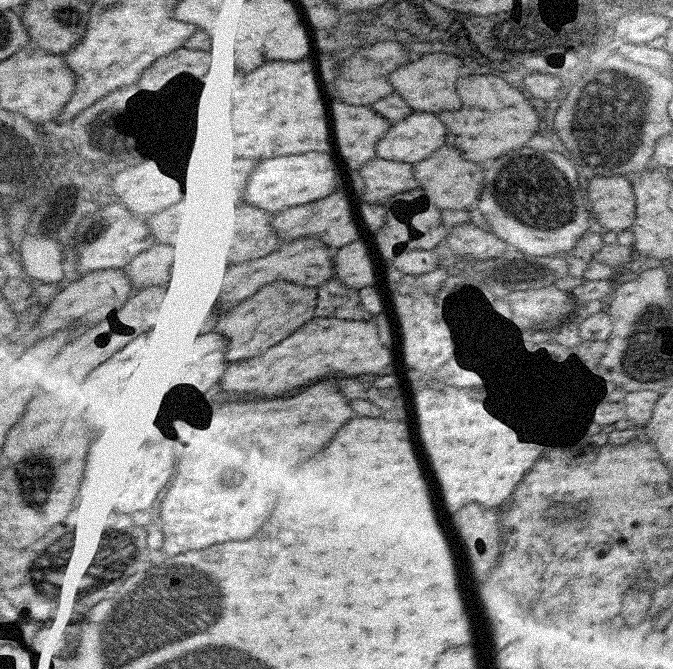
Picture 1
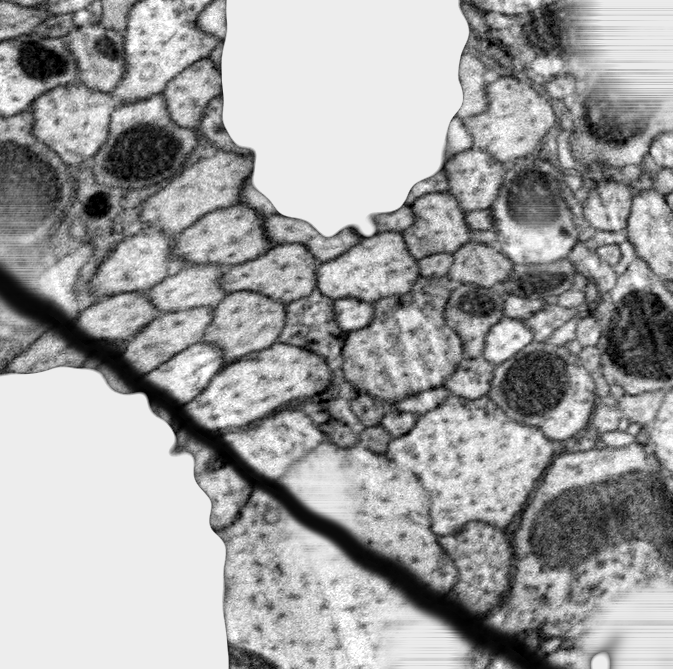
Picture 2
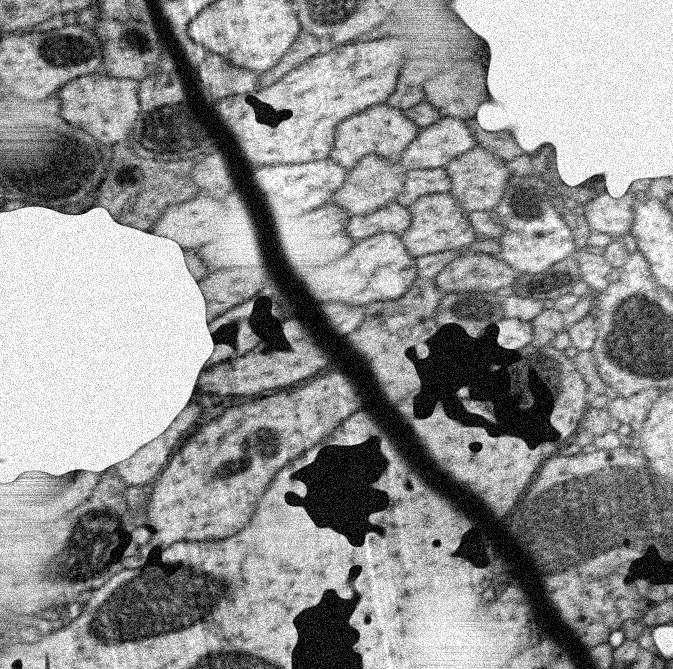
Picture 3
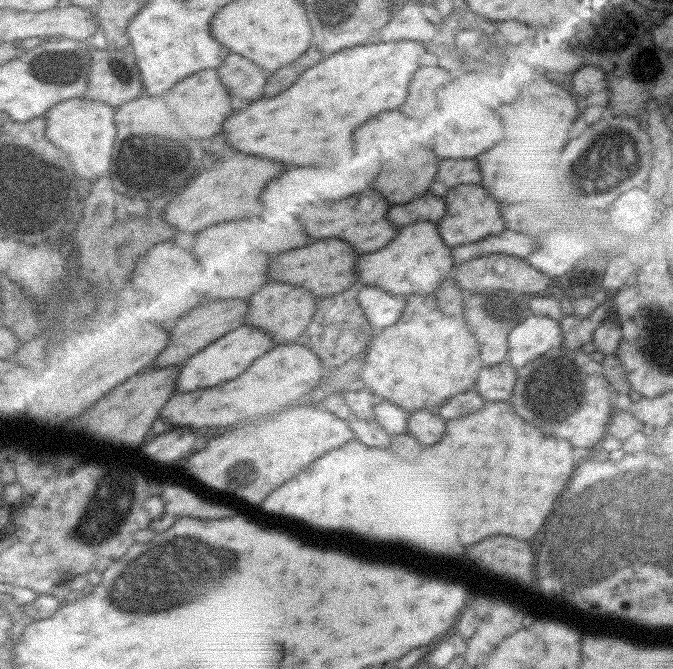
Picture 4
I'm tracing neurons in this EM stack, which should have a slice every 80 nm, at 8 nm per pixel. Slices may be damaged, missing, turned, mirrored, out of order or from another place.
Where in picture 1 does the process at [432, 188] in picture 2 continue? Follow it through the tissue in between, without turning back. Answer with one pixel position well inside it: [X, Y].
[385, 179]

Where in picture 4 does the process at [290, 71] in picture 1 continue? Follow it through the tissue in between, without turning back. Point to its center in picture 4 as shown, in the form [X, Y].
[314, 122]

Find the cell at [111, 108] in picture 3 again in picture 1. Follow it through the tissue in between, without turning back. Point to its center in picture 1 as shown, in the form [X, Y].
[35, 84]

